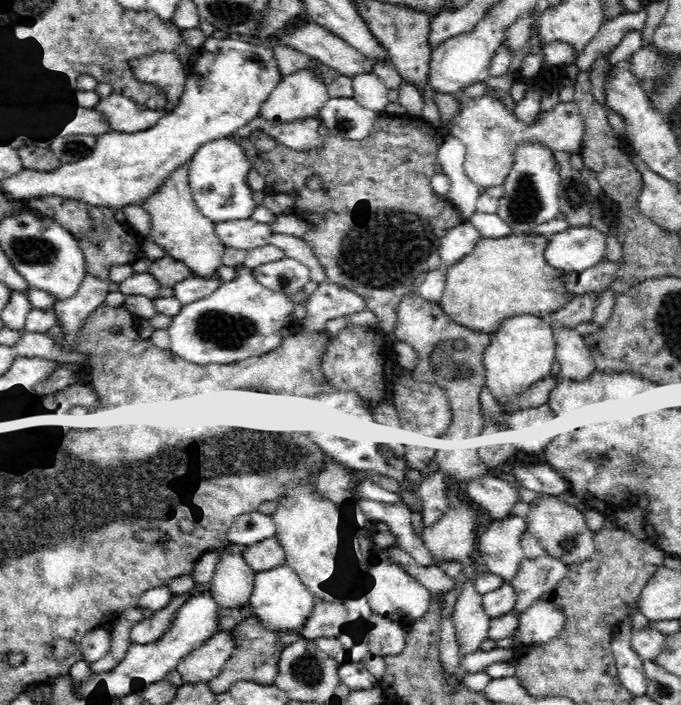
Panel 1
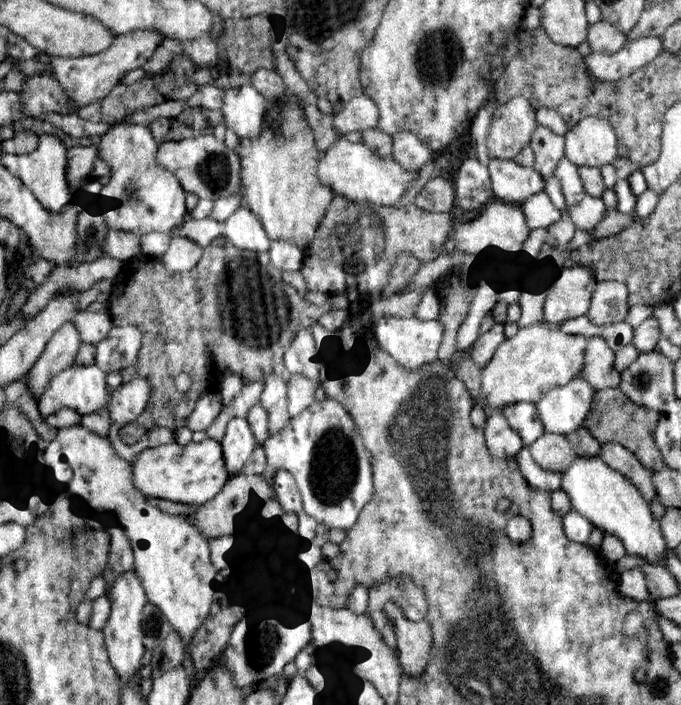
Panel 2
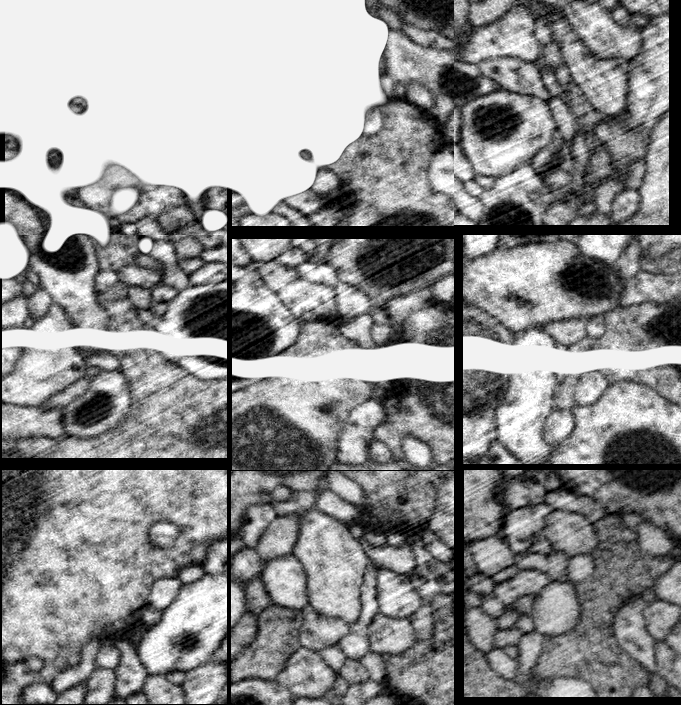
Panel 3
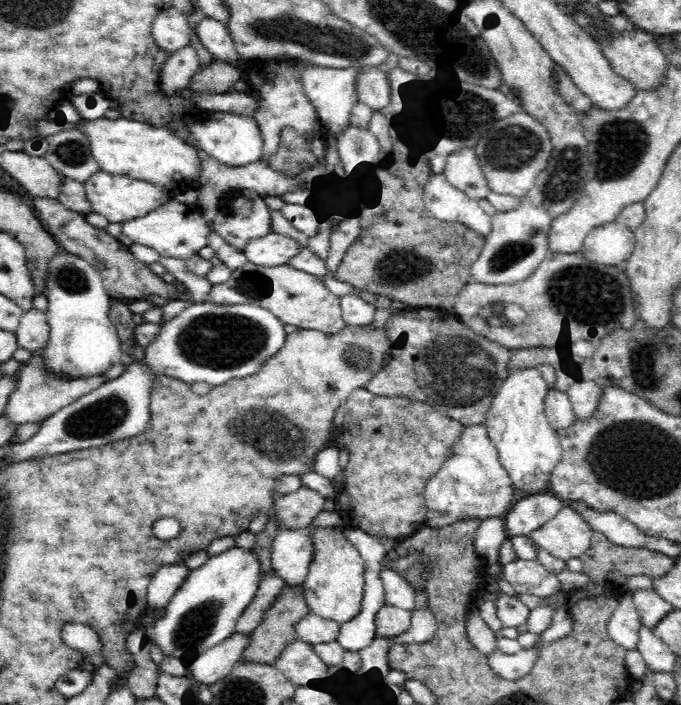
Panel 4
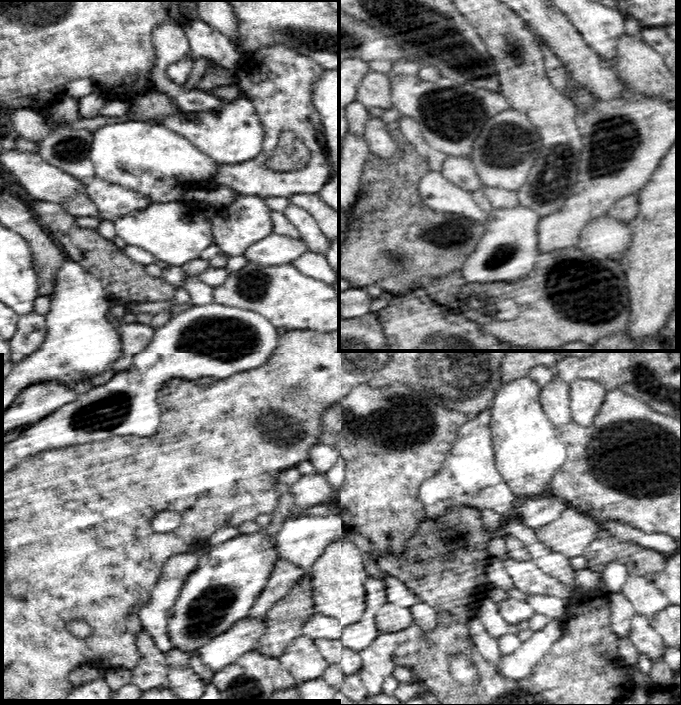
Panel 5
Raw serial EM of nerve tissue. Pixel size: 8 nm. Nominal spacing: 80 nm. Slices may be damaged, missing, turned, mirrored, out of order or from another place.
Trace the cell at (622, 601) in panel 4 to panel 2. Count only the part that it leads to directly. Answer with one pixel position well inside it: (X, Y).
(634, 53)

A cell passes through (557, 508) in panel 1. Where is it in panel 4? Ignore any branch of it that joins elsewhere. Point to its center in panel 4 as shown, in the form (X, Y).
(568, 536)

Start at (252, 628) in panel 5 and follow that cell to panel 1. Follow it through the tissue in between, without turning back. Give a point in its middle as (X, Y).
(192, 699)

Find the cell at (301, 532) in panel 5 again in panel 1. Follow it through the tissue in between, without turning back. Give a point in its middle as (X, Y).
(280, 601)

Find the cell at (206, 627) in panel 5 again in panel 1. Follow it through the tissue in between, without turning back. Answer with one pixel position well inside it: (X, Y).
(192, 626)

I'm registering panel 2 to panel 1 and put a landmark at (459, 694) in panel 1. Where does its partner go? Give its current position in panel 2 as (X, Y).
(664, 228)

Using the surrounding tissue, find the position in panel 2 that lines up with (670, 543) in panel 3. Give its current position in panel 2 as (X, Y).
(524, 28)

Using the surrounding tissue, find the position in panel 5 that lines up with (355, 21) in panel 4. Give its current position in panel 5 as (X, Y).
(349, 17)

